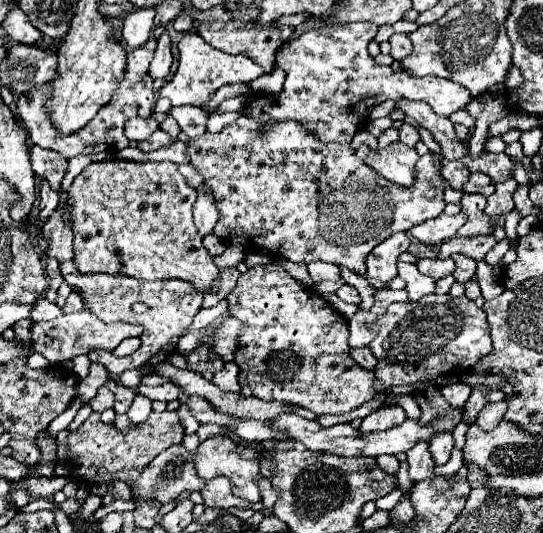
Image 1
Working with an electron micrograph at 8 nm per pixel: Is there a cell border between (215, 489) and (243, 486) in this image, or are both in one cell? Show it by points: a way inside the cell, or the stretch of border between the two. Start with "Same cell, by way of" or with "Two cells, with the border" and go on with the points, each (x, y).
Two cells, with the border (207, 482), (212, 480), (213, 477), (225, 476), (232, 481), (232, 492), (236, 496), (249, 500), (251, 503)

